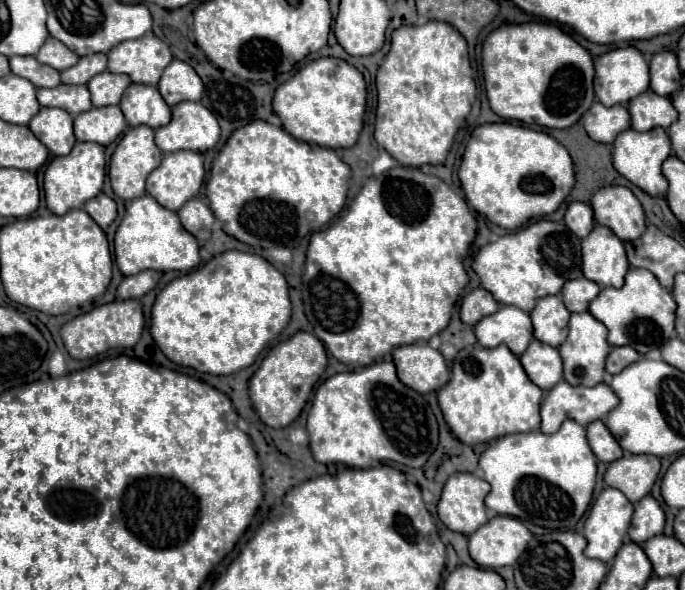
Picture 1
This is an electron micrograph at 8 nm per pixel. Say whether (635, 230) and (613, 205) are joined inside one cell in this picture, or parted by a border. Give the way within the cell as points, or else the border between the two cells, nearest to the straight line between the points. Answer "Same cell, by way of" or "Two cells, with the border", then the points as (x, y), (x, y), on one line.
Same cell, by way of (626, 223)

